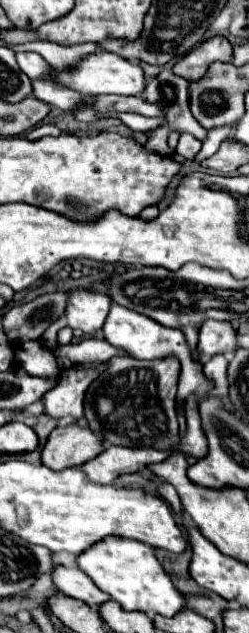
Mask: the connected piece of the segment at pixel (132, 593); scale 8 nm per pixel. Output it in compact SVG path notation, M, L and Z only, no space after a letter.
M105 537L101 543L93 543L89 551L77 555L77 567L87 573L93 583L107 593L125 611L143 611L147 615L171 617L185 607L183 595L175 589L169 575L163 571L153 555L153 549L141 541Z

